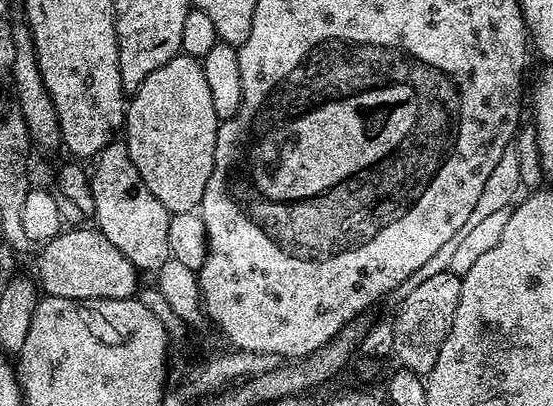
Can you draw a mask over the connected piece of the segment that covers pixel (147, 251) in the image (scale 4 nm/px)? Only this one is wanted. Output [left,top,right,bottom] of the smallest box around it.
[90,142,172,273]

